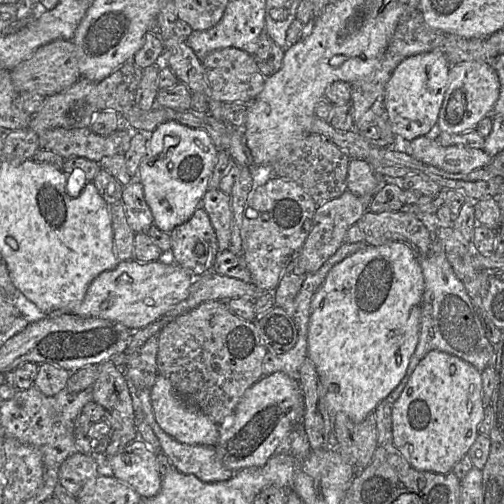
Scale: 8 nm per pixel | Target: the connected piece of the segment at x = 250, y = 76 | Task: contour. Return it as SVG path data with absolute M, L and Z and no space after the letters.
M233 47L222 48L209 53L202 66L211 97L219 102L252 102L262 91L265 76L261 74L254 56Z

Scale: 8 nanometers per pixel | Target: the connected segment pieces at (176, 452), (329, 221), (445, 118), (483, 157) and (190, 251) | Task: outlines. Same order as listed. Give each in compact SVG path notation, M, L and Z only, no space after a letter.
M150 389L137 390L136 396L141 402L141 408L144 413L146 422L150 425L154 434L160 442L162 453L164 453L169 458L172 465L180 473L195 475L199 480L206 483L226 481L229 480L235 474L235 472L226 468L222 464L215 446L183 444L165 433L156 421L151 402Z
M346 190L339 197L327 201L321 206L317 206L310 233L293 261L296 261L298 266L303 269L305 273L317 271L344 243L344 236L347 230L356 224L362 215L368 211L373 196L374 195L356 196Z
M469 61L452 65L437 120L441 132L461 134L476 129L478 123L493 112L499 93L499 78L491 62Z
M426 136L411 141L408 145L408 153L424 164L449 173L469 173L487 167L493 159L483 149L462 145L445 147Z
M201 200L189 220L170 233L176 262L194 277L212 269L217 255L217 238Z

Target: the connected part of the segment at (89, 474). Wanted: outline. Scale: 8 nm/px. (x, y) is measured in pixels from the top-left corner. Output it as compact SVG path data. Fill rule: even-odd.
M79 452L68 457L61 465L59 470L59 483L67 490L70 495L77 497L81 488L90 480L98 475L110 475L107 464L99 463L91 455Z

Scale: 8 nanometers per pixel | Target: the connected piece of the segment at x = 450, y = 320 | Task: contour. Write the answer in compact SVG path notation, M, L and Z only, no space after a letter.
M433 235L433 252L420 257L420 266L424 276L424 293L421 301L421 323L419 341L411 357L406 375L399 385L385 399L392 406L405 388L418 363L432 350L443 351L472 364L480 372L496 363L495 347L485 335L475 306L469 297L463 282L456 276L447 260L444 250Z

